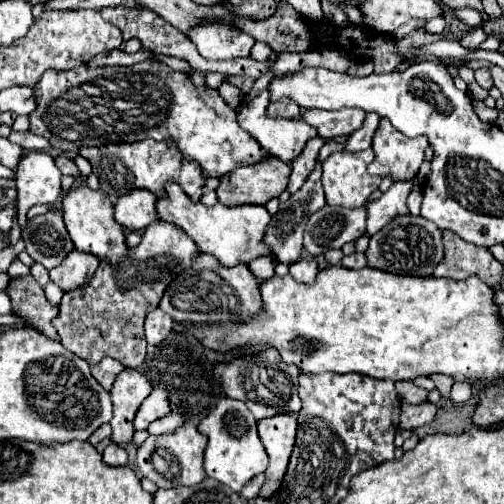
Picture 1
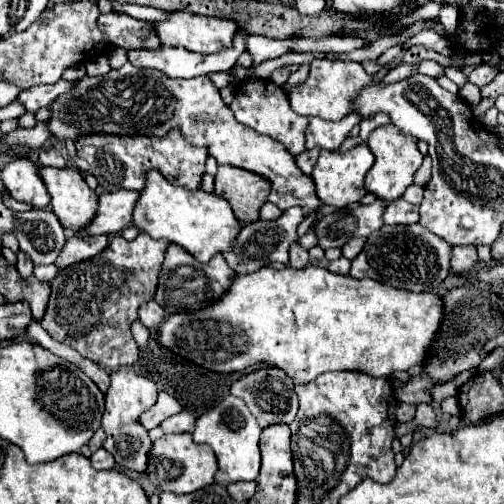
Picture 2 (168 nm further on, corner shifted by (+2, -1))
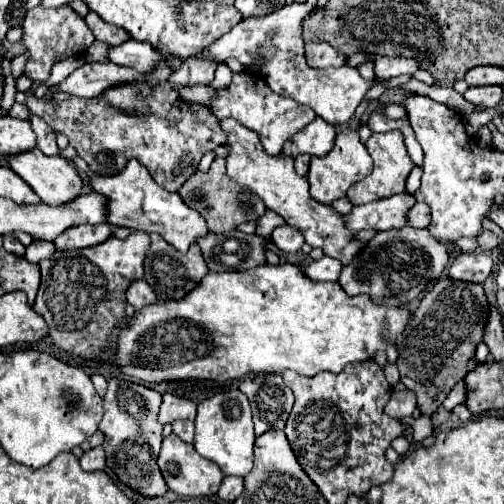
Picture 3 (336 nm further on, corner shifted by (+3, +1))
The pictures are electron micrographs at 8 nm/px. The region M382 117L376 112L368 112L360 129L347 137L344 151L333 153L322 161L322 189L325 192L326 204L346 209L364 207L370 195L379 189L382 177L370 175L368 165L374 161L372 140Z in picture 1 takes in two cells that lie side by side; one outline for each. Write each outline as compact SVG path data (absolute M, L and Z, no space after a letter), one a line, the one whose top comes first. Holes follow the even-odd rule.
M368 112L367 117L360 129L356 129L347 137L344 143L344 151L355 153L372 148L372 140L382 117L376 112Z
M373 148L355 153L341 151L329 155L322 161L322 189L325 192L326 204L346 209L364 207L370 195L379 189L382 177L370 175L368 165L374 161Z

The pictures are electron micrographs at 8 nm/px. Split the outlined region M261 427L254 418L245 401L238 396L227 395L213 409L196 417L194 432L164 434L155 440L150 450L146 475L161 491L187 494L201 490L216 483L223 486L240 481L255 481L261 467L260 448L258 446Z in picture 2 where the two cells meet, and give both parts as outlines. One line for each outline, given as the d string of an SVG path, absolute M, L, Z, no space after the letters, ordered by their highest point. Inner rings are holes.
M227 395L213 409L196 417L196 426L192 432L194 442L210 446L217 457L218 469L214 483L227 486L240 481L255 481L261 467L258 446L261 431L257 419L238 396Z
M174 433L164 434L162 438L153 442L146 466L146 475L155 486L161 488L161 491L187 494L211 486L217 469L217 457L210 446L196 444L192 434Z

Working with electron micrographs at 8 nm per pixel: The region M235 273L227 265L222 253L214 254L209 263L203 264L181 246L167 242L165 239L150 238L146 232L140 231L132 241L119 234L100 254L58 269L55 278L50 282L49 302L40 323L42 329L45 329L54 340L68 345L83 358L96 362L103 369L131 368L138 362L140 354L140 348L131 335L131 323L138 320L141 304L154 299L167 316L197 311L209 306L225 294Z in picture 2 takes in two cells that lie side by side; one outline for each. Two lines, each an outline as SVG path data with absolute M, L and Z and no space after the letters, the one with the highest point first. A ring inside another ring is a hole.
M140 231L132 241L119 234L100 254L58 269L55 278L50 282L51 292L47 309L40 319L42 329L57 342L68 345L83 358L96 362L103 369L131 368L138 362L140 354L140 348L131 335L131 323L138 320L139 306L154 299L168 244L170 242L165 239L150 238L146 232Z
M170 243L165 252L165 261L158 277L154 300L158 302L167 316L197 311L209 306L225 294L235 273L227 265L222 253L214 254L209 263L203 264L193 258L181 246Z

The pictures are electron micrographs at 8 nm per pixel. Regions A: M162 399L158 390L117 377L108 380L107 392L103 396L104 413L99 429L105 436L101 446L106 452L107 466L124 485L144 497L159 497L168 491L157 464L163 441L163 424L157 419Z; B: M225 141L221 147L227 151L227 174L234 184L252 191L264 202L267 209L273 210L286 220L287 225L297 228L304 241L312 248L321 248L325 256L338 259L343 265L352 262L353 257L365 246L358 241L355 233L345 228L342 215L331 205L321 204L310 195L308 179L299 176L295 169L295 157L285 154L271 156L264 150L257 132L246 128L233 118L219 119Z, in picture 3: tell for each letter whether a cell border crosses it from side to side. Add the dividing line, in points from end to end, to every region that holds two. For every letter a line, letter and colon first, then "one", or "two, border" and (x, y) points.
A: one
B: one

